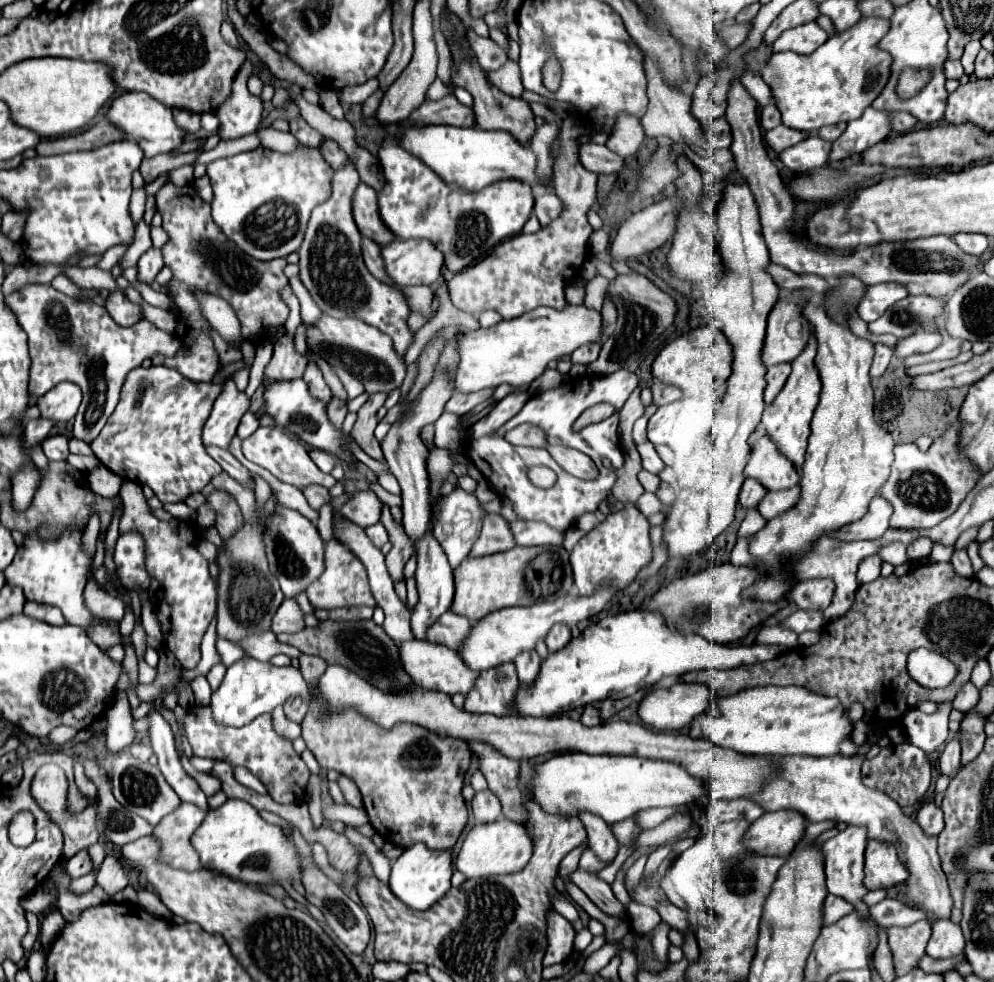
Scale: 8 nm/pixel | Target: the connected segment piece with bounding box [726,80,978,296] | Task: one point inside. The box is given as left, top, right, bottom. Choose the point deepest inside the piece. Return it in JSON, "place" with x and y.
{"place":[934,266]}

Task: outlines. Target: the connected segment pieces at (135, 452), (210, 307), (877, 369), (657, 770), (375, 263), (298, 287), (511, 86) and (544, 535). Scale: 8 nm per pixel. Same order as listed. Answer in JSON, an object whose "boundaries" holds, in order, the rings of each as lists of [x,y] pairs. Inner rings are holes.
{"boundaries":[[[[168,366],[134,368],[122,384],[120,402],[108,426],[104,426],[90,446],[106,468],[136,484],[150,486],[160,502],[184,502],[188,494],[200,492],[222,472],[200,438],[202,426],[222,386],[224,382],[192,382]]],[[[196,294],[198,302],[204,310],[204,316],[214,326],[214,330],[228,342],[240,338],[240,324],[236,314],[232,314],[232,308],[222,298],[216,298],[212,294]]],[[[874,344],[874,348],[876,348],[876,356],[874,356],[874,362],[872,362],[870,376],[872,378],[880,378],[888,370],[888,366],[890,366],[892,348],[888,348],[886,344]]],[[[566,752],[536,766],[530,790],[546,812],[576,816],[576,810],[588,810],[602,816],[608,824],[616,824],[646,808],[686,806],[710,794],[710,782],[692,776],[684,766],[668,760]]],[[[362,238],[362,258],[368,266],[368,270],[378,278],[378,280],[384,280],[386,284],[392,284],[388,282],[388,278],[384,278],[384,272],[380,270],[380,246],[376,242],[372,242],[370,238]]],[[[298,274],[290,278],[290,286],[292,286],[294,294],[300,300],[300,306],[302,306],[302,322],[308,322],[308,326],[312,326],[312,322],[316,322],[316,318],[320,318],[320,308],[316,306],[316,302],[308,294],[308,290],[304,288],[304,284],[302,284],[302,280],[300,280]]],[[[508,60],[504,68],[492,72],[492,74],[486,74],[486,76],[488,76],[488,80],[490,80],[496,88],[500,88],[502,92],[506,92],[506,94],[510,94],[510,96],[520,96],[522,90],[524,90],[524,86],[522,86],[522,82],[520,82],[518,64],[512,62],[512,60]]],[[[510,522],[512,536],[518,546],[544,546],[544,544],[562,544],[564,534],[544,526],[542,522]]]]}

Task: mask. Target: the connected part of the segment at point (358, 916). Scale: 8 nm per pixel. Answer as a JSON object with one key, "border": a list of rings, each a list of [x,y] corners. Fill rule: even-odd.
{"border":[[[300,832],[292,834],[292,840],[296,842],[296,846],[298,846],[298,850],[300,850],[300,856],[302,856],[306,898],[308,898],[314,906],[318,906],[318,908],[324,912],[328,926],[330,926],[330,928],[334,930],[334,934],[344,942],[344,946],[346,946],[352,954],[362,954],[362,952],[366,950],[368,940],[370,940],[370,934],[372,934],[372,924],[370,924],[370,918],[368,918],[364,906],[360,906],[360,904],[356,904],[354,900],[350,900],[350,898],[342,892],[342,888],[340,888],[336,882],[332,882],[328,876],[324,876],[324,874],[316,868],[316,864],[312,862],[312,846],[304,840],[304,836],[302,836]]]}

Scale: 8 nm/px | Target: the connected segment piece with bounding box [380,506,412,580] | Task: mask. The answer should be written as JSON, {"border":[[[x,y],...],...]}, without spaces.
{"border":[[[390,506],[382,508],[380,522],[386,526],[386,532],[388,532],[390,544],[392,544],[392,550],[386,554],[386,566],[390,570],[390,576],[394,580],[400,580],[404,564],[412,556],[412,546],[408,546],[408,538],[404,538],[404,530],[400,530],[400,524],[392,518]]]}

